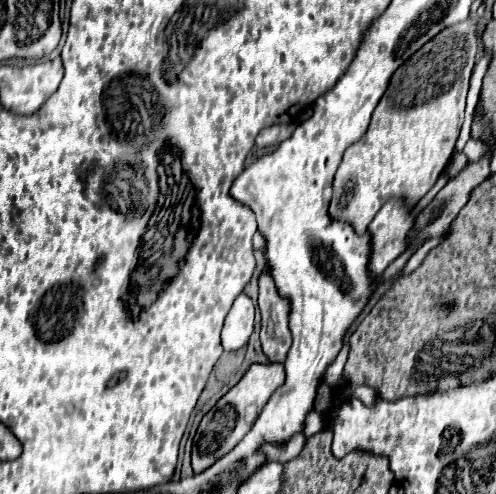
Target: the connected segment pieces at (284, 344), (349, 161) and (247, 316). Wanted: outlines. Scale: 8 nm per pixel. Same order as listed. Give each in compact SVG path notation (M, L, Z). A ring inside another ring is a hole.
M264 270L260 276L258 308L262 314L262 350L270 362L284 363L292 346L292 334L288 328L288 302L280 300L280 294L268 276L268 270Z
M468 18L456 26L444 28L394 72L388 90L372 114L368 132L344 152L342 164L334 176L334 196L330 202L332 220L348 220L354 230L362 234L384 202L396 196L404 200L420 200L436 184L440 172L452 156L460 126L464 122L468 80L476 62L478 46L476 20Z
M240 294L232 304L224 328L222 328L222 346L224 350L240 350L248 344L248 338L254 330L254 304L246 294Z

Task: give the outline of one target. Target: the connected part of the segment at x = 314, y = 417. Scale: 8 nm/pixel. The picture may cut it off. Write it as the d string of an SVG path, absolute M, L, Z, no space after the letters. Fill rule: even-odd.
M312 410L312 412L308 414L304 434L316 434L316 432L322 432L324 426L326 426L326 418L324 418L322 414L318 414L316 410Z

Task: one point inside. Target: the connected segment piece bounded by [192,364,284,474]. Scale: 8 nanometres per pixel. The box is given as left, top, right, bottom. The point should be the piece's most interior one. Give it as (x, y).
(228, 422)

